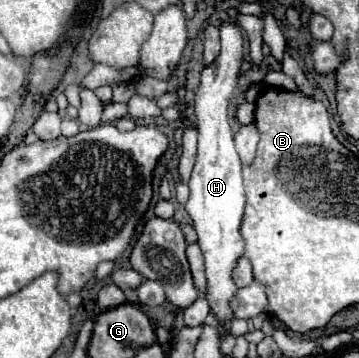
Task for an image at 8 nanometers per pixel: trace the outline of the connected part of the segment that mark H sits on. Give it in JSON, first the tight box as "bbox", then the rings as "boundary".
{"bbox":[186,23,244,337],"boundary":[[[224,23],[220,27],[220,41],[222,41],[222,51],[220,57],[210,65],[204,67],[200,87],[196,93],[196,121],[198,121],[198,155],[196,155],[196,165],[192,169],[190,177],[190,199],[186,203],[186,211],[192,219],[192,225],[198,233],[198,245],[204,253],[206,261],[206,299],[210,303],[212,315],[218,319],[218,333],[220,337],[224,333],[230,333],[230,325],[234,321],[234,311],[232,311],[232,299],[238,293],[238,287],[232,279],[234,267],[238,265],[238,259],[244,255],[244,237],[240,233],[242,225],[242,215],[244,215],[244,185],[242,185],[242,163],[234,147],[234,135],[228,125],[228,99],[236,87],[238,81],[238,71],[242,65],[242,33],[236,25]]]}

